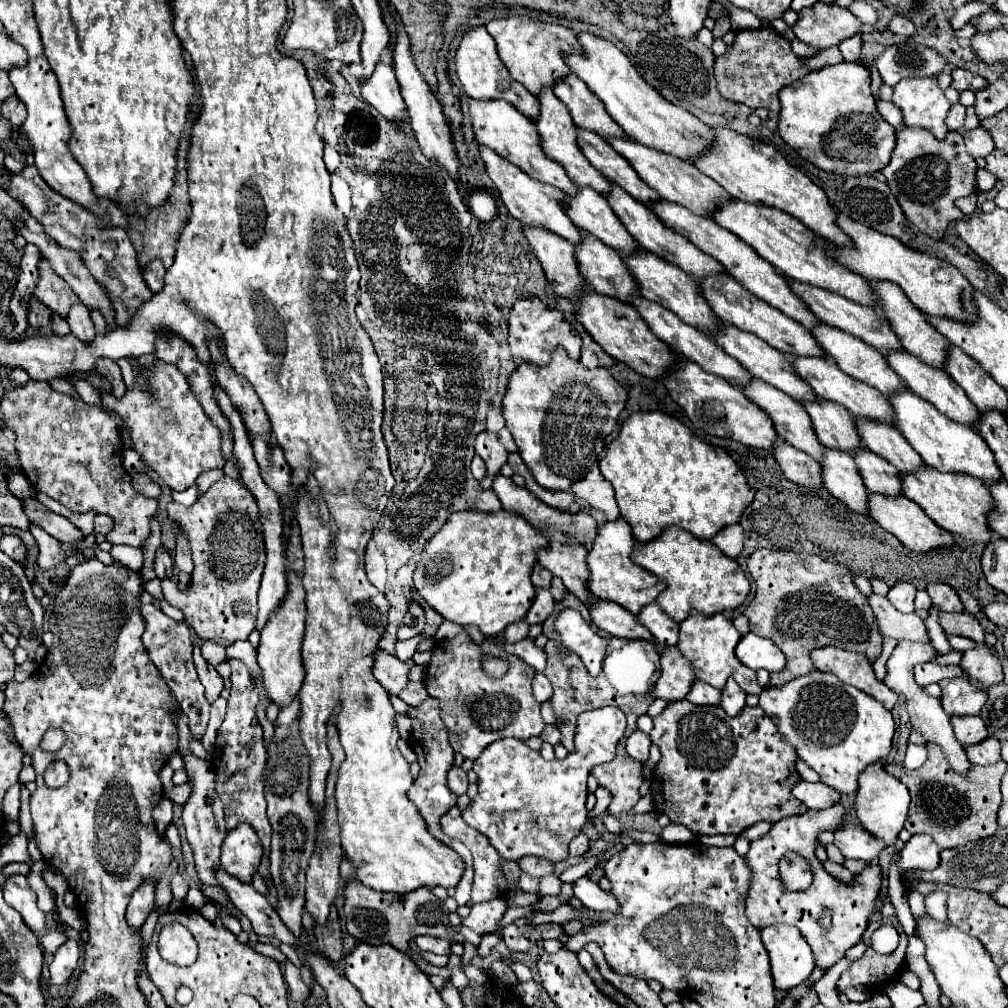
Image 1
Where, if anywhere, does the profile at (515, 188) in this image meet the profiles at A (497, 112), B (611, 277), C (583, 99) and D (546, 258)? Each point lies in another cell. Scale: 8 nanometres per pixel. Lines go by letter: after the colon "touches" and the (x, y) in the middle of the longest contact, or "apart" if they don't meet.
A: touches (522, 169)
B: touches (579, 234)
C: apart
D: touches (550, 231)

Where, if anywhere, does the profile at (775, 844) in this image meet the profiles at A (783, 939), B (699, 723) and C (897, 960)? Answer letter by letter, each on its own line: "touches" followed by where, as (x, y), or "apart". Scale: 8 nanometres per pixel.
A: touches (800, 933)
B: touches (785, 817)
C: touches (867, 926)

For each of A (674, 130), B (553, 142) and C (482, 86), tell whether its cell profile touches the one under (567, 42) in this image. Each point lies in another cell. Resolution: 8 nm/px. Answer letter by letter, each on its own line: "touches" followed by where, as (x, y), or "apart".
A: touches (571, 52)
B: touches (543, 87)
C: touches (504, 63)

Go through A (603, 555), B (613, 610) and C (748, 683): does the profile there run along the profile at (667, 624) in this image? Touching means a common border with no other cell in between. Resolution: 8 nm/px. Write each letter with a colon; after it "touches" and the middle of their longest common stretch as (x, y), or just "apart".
A: touches (644, 606)
B: touches (646, 628)
C: touches (678, 634)

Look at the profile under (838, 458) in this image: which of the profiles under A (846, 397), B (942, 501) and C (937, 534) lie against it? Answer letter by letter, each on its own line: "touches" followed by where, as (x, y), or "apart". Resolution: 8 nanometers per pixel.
A: apart
B: apart
C: touches (866, 503)

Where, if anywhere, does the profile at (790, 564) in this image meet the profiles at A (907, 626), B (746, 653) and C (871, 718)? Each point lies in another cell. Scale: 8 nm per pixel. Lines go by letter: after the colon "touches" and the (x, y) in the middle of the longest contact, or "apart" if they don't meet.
A: touches (874, 617)
B: touches (777, 646)
C: touches (792, 679)

